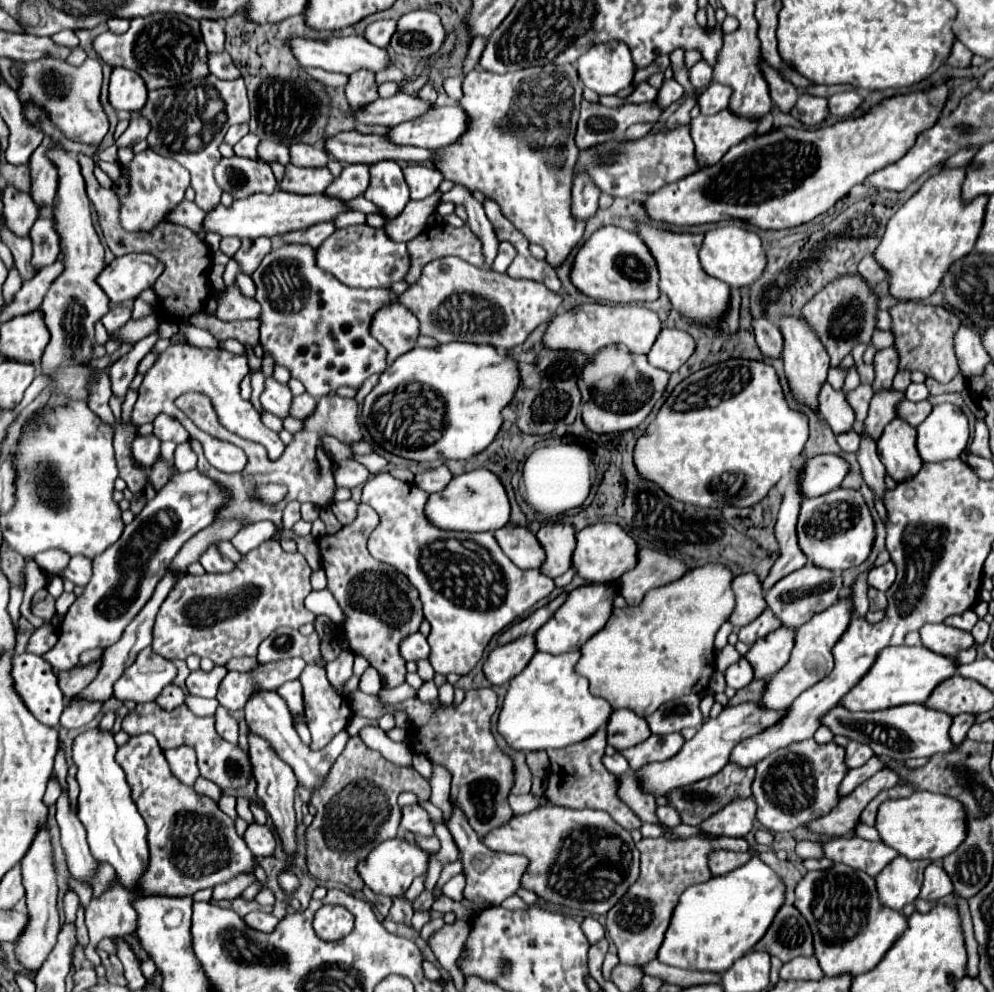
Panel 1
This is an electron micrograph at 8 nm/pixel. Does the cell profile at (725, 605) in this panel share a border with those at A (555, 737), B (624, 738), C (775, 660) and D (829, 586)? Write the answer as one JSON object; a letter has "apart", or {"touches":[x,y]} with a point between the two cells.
{"A":{"touches":[588,683]},"B":{"touches":[632,710]},"C":"apart","D":"apart"}

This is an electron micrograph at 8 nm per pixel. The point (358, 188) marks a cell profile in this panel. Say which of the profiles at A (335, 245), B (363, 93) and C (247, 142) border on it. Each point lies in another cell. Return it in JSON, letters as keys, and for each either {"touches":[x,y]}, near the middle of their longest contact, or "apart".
{"A":"apart","B":"apart","C":"apart"}

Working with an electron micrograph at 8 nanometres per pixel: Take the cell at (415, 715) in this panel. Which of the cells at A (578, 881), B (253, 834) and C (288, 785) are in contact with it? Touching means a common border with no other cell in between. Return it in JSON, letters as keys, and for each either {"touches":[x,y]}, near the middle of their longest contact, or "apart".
{"A":{"touches":[497,826]},"B":"apart","C":"apart"}

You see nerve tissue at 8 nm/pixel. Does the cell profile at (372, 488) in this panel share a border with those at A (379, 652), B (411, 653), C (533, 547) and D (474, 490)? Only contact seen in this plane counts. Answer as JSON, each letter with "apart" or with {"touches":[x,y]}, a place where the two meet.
{"A":{"touches":[388,563]},"B":{"touches":[429,647]},"C":{"touches":[510,557]},"D":{"touches":[449,529]}}

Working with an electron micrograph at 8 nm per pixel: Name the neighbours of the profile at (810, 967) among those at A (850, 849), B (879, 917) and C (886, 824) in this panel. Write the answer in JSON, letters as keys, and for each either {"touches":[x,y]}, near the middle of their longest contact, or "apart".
{"A":"apart","B":{"touches":[819,964]},"C":"apart"}

